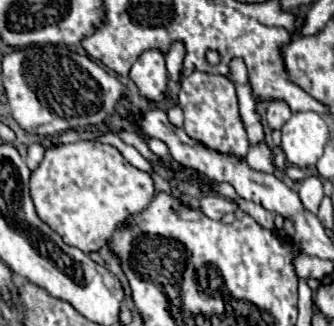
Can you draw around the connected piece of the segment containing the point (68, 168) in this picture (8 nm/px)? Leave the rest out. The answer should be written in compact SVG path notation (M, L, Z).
M76 141L52 145L30 177L30 193L38 217L48 223L64 243L84 253L98 251L110 241L116 225L140 213L154 197L150 173L132 167L118 149L102 141Z

